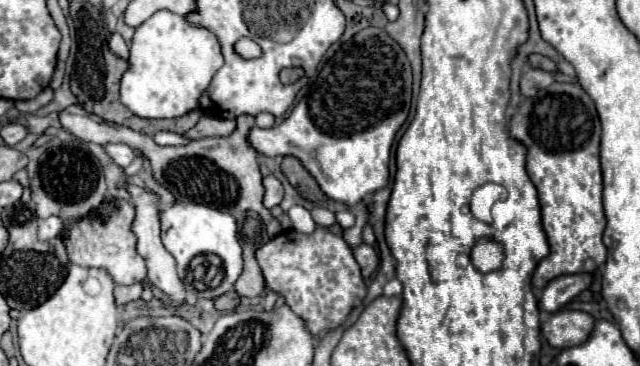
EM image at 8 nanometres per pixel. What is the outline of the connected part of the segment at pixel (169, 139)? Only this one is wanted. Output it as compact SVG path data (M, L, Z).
M159 131L153 135L157 145L187 145L191 139L187 135L179 135L179 133L171 133L171 131Z

